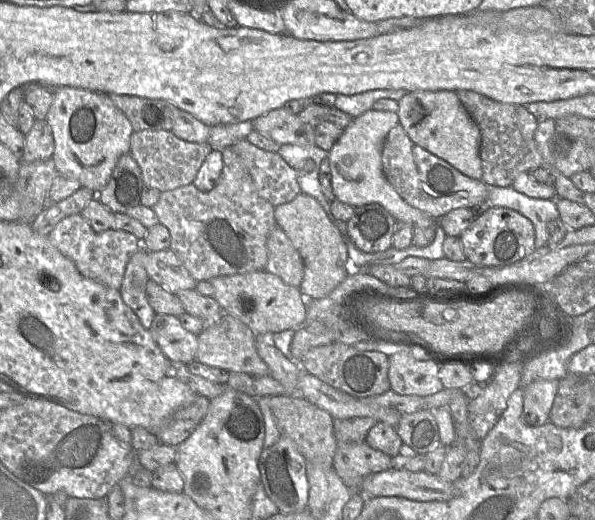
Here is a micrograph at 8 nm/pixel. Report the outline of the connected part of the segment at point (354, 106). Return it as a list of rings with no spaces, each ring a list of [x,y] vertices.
[[[374,89],[354,95],[336,94],[334,107],[355,118],[373,109],[378,99],[387,98],[398,102],[407,93],[404,89]]]

